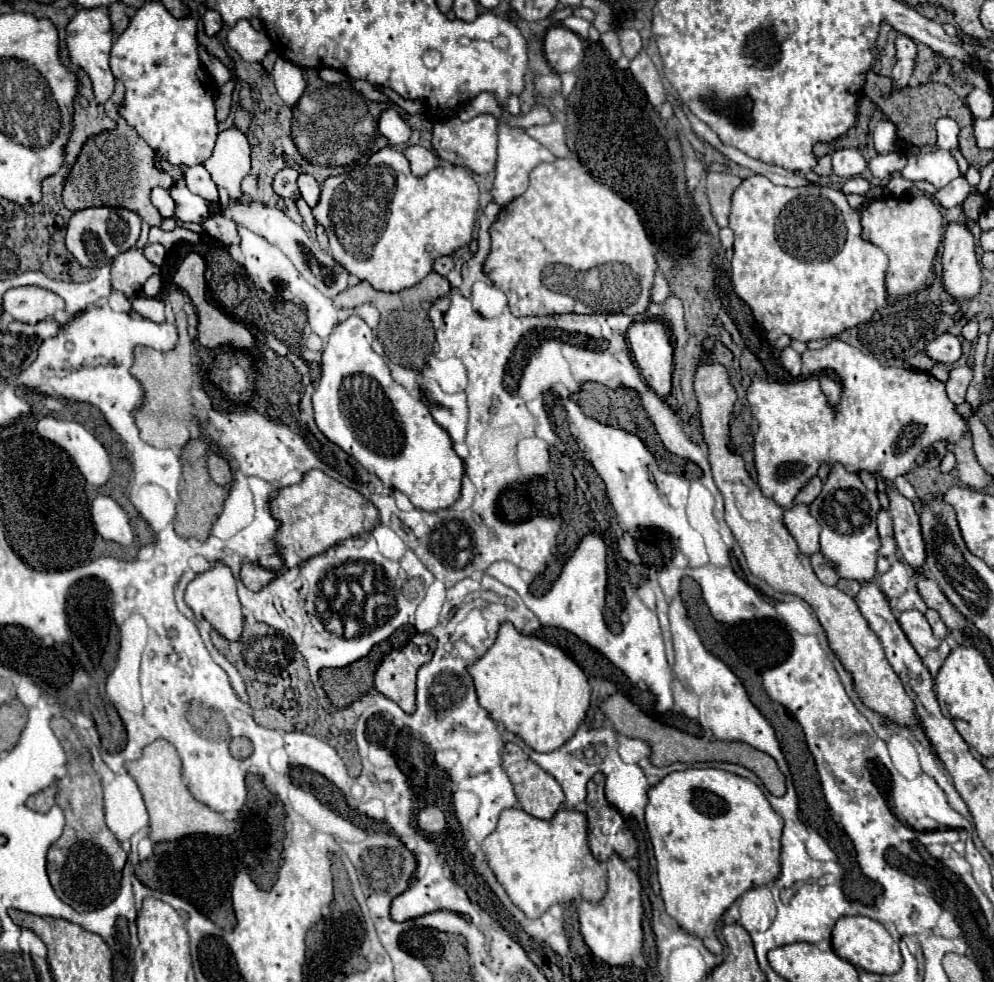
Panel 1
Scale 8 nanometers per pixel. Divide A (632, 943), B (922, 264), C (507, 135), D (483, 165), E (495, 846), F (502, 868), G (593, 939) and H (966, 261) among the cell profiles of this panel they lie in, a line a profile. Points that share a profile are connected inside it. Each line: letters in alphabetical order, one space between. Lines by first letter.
A G
B
C
D
E F
H

